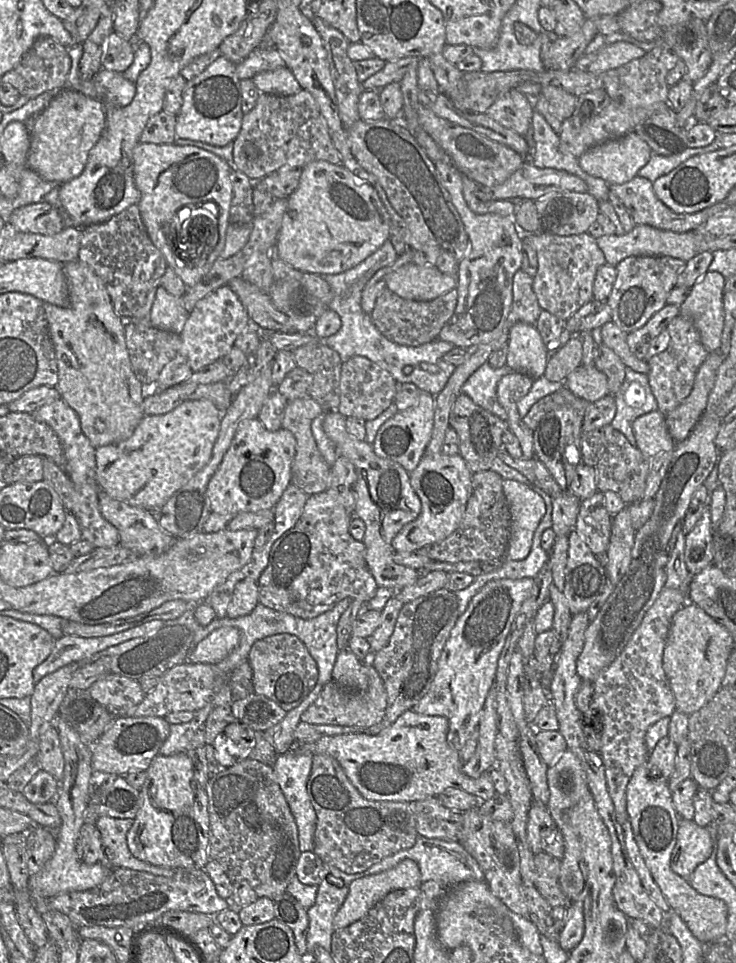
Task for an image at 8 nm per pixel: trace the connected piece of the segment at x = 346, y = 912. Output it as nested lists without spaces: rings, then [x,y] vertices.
[[[404,859],[385,871],[353,880],[346,885],[347,896],[333,918],[334,931],[362,918],[391,891],[419,887],[421,882],[418,864],[411,859]]]

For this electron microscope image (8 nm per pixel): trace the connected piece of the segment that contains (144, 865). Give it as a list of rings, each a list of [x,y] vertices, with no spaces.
[[[99,816],[96,820],[95,825],[100,831],[102,845],[112,868],[126,868],[153,875],[168,872],[170,868],[152,865],[131,854],[126,837],[133,822],[134,819],[117,819],[109,816]]]

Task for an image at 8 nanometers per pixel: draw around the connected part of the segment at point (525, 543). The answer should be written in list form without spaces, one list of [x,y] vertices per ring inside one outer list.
[[[504,480],[503,493],[511,515],[511,535],[503,560],[522,560],[530,553],[534,532],[546,513],[546,502],[516,480]]]

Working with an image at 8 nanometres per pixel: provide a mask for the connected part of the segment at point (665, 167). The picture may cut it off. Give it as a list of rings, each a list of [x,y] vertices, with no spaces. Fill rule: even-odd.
[[[711,143],[700,148],[685,147],[681,152],[669,156],[652,155],[649,162],[638,171],[637,175],[653,182],[660,176],[670,173],[687,159],[718,149],[720,147],[716,143]]]

